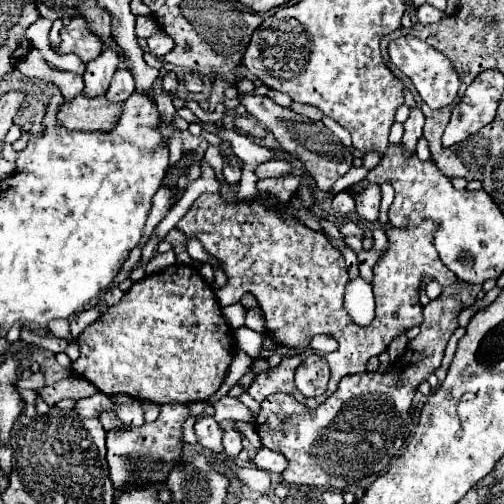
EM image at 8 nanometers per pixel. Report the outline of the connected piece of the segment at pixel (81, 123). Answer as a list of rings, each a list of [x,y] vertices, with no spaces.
[[[76,96],[72,102],[64,102],[58,112],[58,120],[68,130],[94,130],[112,132],[122,114],[122,104],[112,104],[106,96],[84,98]]]

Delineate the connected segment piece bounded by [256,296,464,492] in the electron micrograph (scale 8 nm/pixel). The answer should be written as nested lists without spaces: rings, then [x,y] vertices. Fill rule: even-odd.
[[[440,296],[424,308],[420,334],[408,342],[407,352],[395,363],[403,365],[404,372],[396,368],[390,372],[362,372],[342,378],[338,390],[316,410],[306,410],[304,404],[284,392],[268,396],[262,402],[256,428],[266,448],[278,450],[288,458],[288,470],[282,474],[284,482],[342,492],[346,486],[386,470],[412,434],[410,404],[414,392],[440,368],[444,348],[458,328],[462,308],[464,304],[458,296]]]

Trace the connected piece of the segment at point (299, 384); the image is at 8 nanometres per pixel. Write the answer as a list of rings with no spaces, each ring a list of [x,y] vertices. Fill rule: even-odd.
[[[318,354],[308,356],[296,370],[296,388],[302,390],[302,394],[308,398],[324,394],[326,382],[328,382],[328,362]]]

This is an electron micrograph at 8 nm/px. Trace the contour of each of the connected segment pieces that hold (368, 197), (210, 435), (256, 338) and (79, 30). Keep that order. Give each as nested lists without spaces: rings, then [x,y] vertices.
[[[370,186],[368,190],[364,190],[364,194],[356,200],[356,212],[366,222],[374,224],[378,220],[378,212],[380,212],[380,188],[378,186]]]
[[[198,416],[194,422],[194,432],[198,436],[198,444],[202,444],[204,448],[218,452],[218,454],[224,452],[224,448],[222,448],[224,430],[216,424],[216,420],[212,416],[204,416],[204,418]]]
[[[240,326],[236,332],[236,344],[240,350],[244,350],[248,356],[256,356],[260,352],[260,346],[262,346],[262,338],[264,334],[258,334],[246,326]]]
[[[72,18],[68,26],[60,30],[58,54],[76,54],[82,62],[92,62],[100,56],[102,44],[96,40],[82,18]]]

